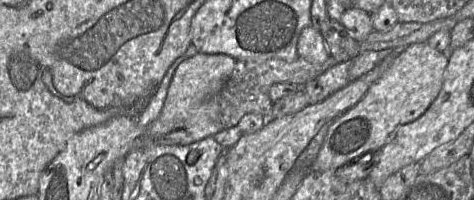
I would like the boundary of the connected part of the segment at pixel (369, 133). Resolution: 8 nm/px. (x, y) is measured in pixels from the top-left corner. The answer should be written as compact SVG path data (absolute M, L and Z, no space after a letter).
M427 42L413 44L399 50L391 66L370 86L365 96L350 110L332 121L311 171L335 171L357 158L379 151L398 127L418 119L434 102L442 88L448 62L448 52L440 52Z

